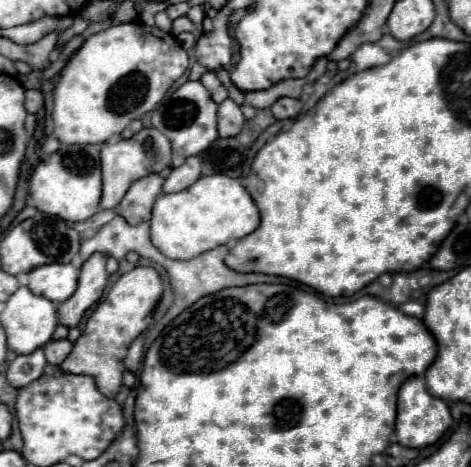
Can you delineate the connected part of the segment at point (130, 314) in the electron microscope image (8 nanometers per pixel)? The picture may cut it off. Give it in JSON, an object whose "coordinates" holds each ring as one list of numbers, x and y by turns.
{"coordinates":[[138,266,124,276,118,278,118,282,108,290,106,298,96,306,92,316,86,322,86,328,78,342,74,344,74,350,70,356,62,362,60,370,66,374,84,374,92,376,96,382,96,388,106,398,116,398,120,386,122,386,122,372,124,368,124,356,130,346,130,342,148,328,152,320,152,312,162,296,162,278,154,268]]}

